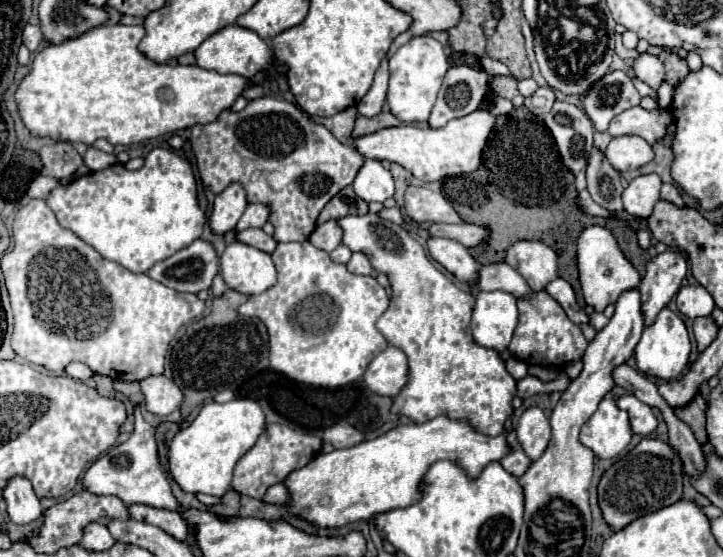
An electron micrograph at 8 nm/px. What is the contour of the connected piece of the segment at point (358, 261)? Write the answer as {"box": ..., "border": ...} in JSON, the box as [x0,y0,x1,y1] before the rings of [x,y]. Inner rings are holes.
{"box":[346,252,372,274],"border":[[[360,252],[352,254],[352,258],[348,260],[346,268],[348,268],[352,274],[370,274],[370,272],[372,272],[370,260],[368,260],[364,254],[360,254]]]}

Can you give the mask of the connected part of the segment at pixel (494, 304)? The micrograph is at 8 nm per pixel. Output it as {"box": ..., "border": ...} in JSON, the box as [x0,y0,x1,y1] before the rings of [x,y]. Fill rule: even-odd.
{"box":[472,292,518,352],"border":[[[480,292],[472,312],[472,334],[480,346],[502,352],[518,324],[516,298],[508,292]]]}

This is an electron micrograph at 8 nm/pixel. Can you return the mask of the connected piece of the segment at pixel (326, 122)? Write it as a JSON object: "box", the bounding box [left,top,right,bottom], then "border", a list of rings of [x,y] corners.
{"box":[314,106,358,144],"border":[[[352,106],[352,108],[346,108],[346,110],[342,110],[342,112],[330,116],[330,118],[314,118],[314,122],[326,126],[326,128],[334,134],[334,138],[336,138],[338,142],[342,142],[342,144],[352,144],[352,136],[350,136],[350,134],[352,134],[356,116],[358,116],[358,114],[356,114],[356,108]]]}

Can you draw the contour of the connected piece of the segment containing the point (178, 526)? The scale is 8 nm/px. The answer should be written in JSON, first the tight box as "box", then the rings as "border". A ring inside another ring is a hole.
{"box":[128,504,188,540],"border":[[[130,504],[128,512],[130,512],[130,518],[158,526],[170,536],[174,536],[176,540],[186,540],[188,536],[188,524],[176,510],[164,510],[164,508],[154,508],[146,504]]]}

